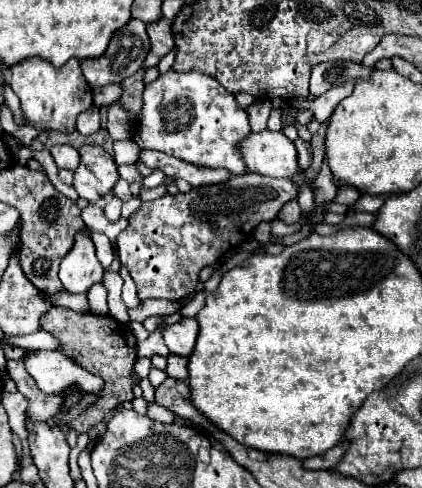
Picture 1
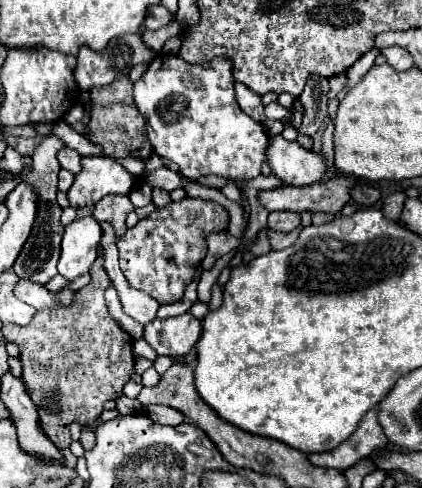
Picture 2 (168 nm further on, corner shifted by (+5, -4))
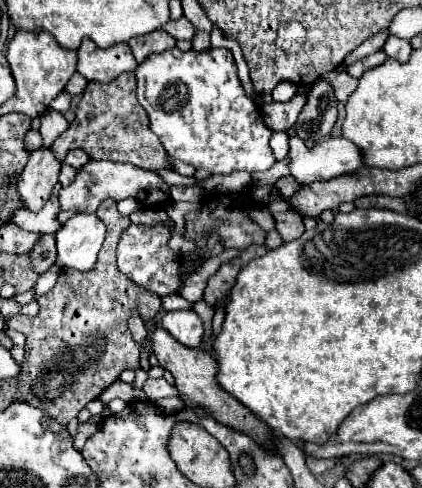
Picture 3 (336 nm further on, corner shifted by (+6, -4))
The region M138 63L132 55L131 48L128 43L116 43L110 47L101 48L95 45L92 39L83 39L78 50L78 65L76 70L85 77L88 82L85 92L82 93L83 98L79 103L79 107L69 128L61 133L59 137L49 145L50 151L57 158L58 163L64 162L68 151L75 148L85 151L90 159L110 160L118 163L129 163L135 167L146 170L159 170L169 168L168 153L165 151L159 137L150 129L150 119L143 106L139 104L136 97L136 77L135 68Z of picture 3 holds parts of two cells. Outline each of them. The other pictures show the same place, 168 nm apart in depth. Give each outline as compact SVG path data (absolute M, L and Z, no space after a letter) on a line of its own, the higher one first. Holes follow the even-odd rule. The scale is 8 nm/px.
M86 38L79 46L76 70L87 82L109 83L120 73L135 72L137 66L128 43L101 48Z
M134 72L120 73L113 81L109 83L88 82L83 98L69 128L61 133L59 137L49 145L50 151L57 158L58 163L64 162L68 151L75 148L85 151L90 159L110 160L118 163L129 163L135 167L146 170L159 170L169 168L168 153L165 151L159 137L150 129L150 119L143 106L139 104L136 97L136 77Z

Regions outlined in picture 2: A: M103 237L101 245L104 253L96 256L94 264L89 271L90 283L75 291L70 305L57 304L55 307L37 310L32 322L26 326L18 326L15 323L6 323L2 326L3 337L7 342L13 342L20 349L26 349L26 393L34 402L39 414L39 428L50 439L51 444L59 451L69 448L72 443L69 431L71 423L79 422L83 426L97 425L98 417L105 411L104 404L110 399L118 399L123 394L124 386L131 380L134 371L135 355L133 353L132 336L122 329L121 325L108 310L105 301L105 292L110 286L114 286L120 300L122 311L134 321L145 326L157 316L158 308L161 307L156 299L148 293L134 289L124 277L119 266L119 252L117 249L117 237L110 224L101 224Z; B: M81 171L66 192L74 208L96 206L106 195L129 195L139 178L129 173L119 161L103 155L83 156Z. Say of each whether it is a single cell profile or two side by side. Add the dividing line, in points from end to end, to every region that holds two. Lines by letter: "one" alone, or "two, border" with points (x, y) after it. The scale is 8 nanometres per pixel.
A: two, border (104, 253), (104, 267), (112, 285)
B: one

